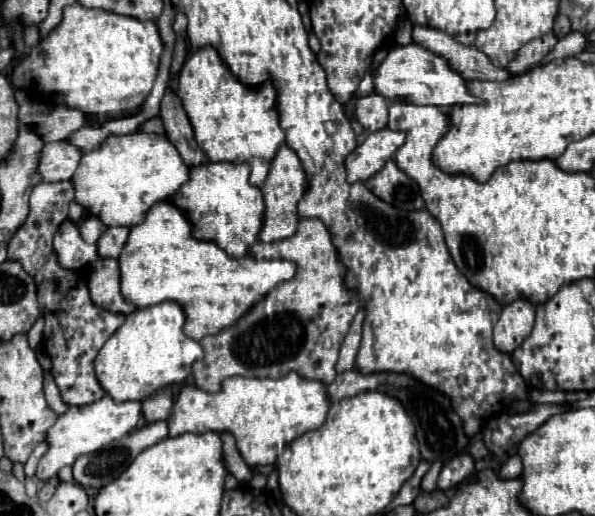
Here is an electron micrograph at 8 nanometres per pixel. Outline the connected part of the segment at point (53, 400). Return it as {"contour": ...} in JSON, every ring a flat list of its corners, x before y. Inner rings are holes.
{"contour":[[43,373,43,393,45,393,45,399,47,399,47,405,57,413,65,413,69,407,61,401,61,395,59,395,59,389,53,381,53,375,51,373]]}

